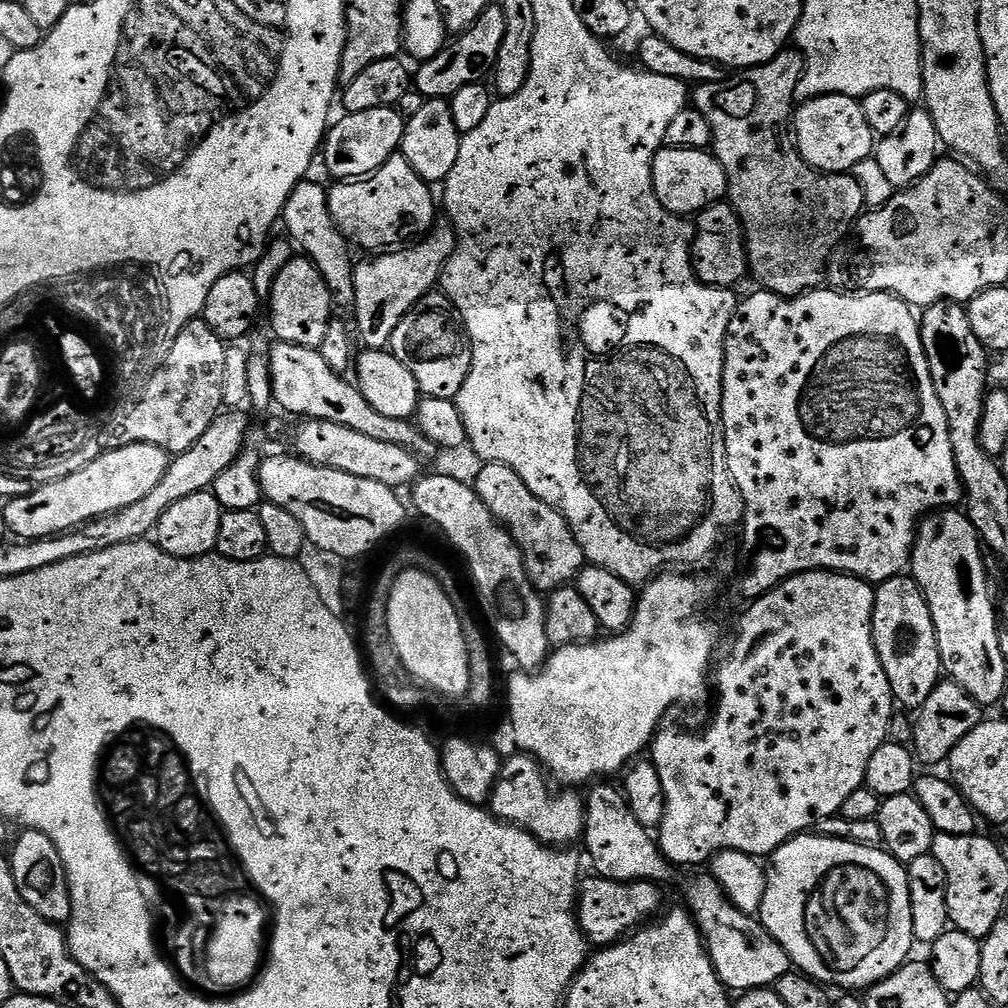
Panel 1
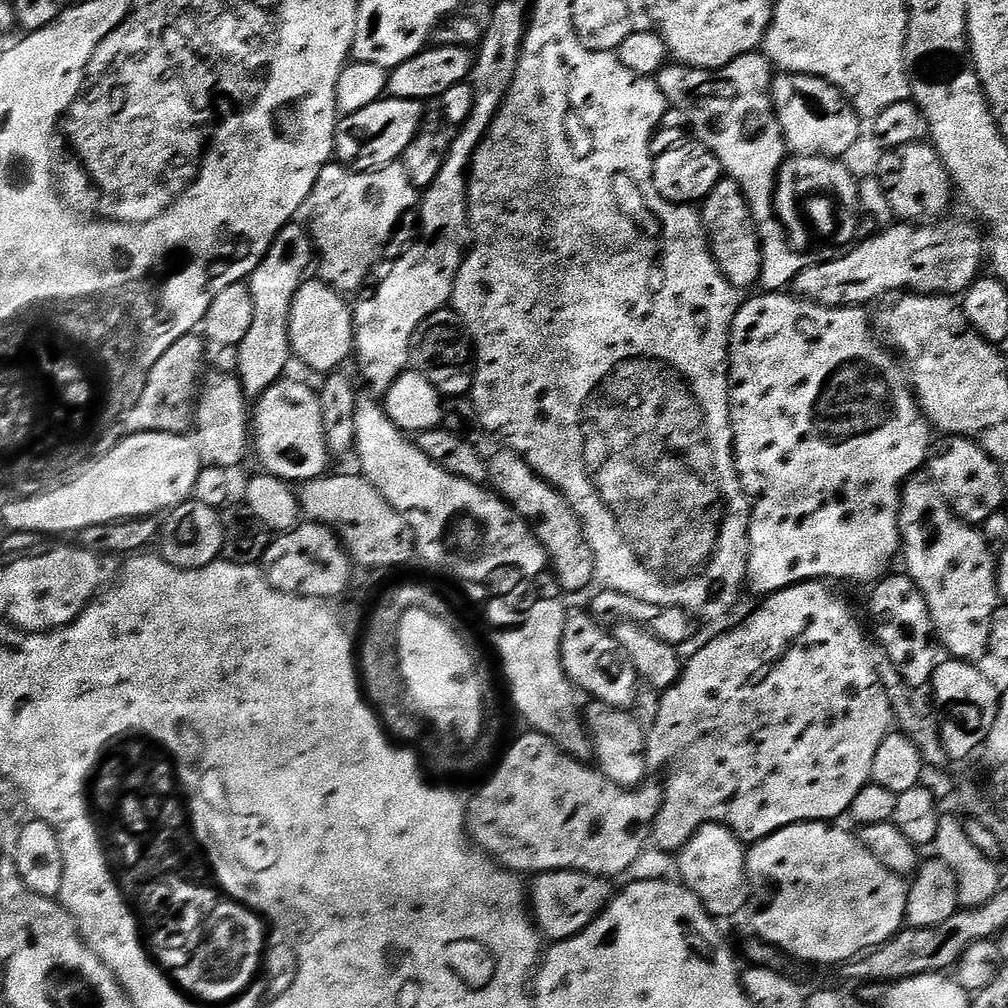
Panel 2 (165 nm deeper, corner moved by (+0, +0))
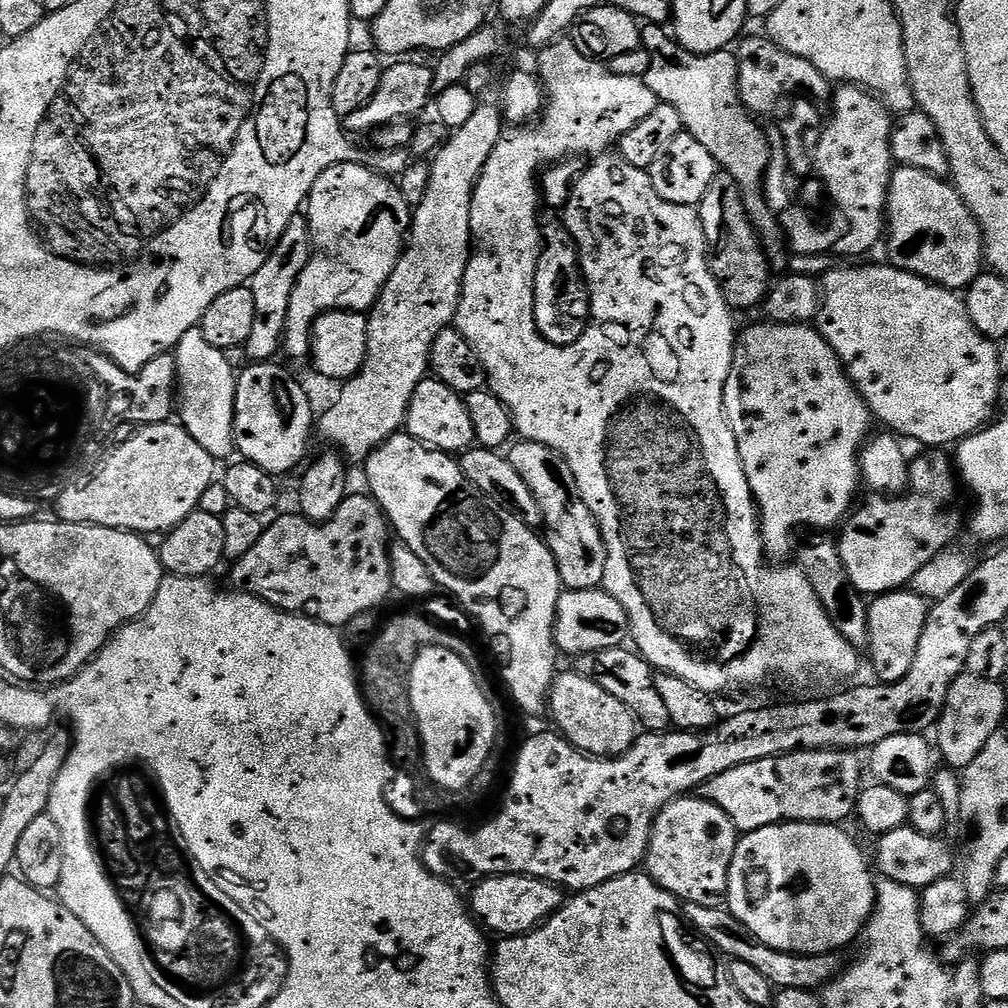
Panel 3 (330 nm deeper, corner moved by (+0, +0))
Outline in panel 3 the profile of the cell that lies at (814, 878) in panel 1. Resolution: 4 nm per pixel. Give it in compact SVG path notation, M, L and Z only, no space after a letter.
M785 822L783 824L775 824L774 826L766 826L762 830L743 833L736 842L736 859L732 862L732 871L733 873L740 874L740 871L752 872L757 868L758 871L765 872L768 875L768 893L757 904L751 904L748 901L746 893L733 891L726 900L727 907L730 909L732 915L737 916L766 946L770 946L774 950L782 950L783 952L797 952L798 954L818 954L819 952L839 953L841 951L840 948L846 947L855 936L857 939L863 933L864 927L867 926L868 919L876 911L877 881L875 879L872 880L872 872L868 869L868 862L870 866L869 857L867 860L864 857L863 850L842 829L843 827L835 824Z

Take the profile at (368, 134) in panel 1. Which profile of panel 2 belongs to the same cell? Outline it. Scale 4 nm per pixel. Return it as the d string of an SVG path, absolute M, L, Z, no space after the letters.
M386 96L356 114L339 119L335 134L335 159L356 172L376 171L399 161L410 142L421 131L425 103Z

